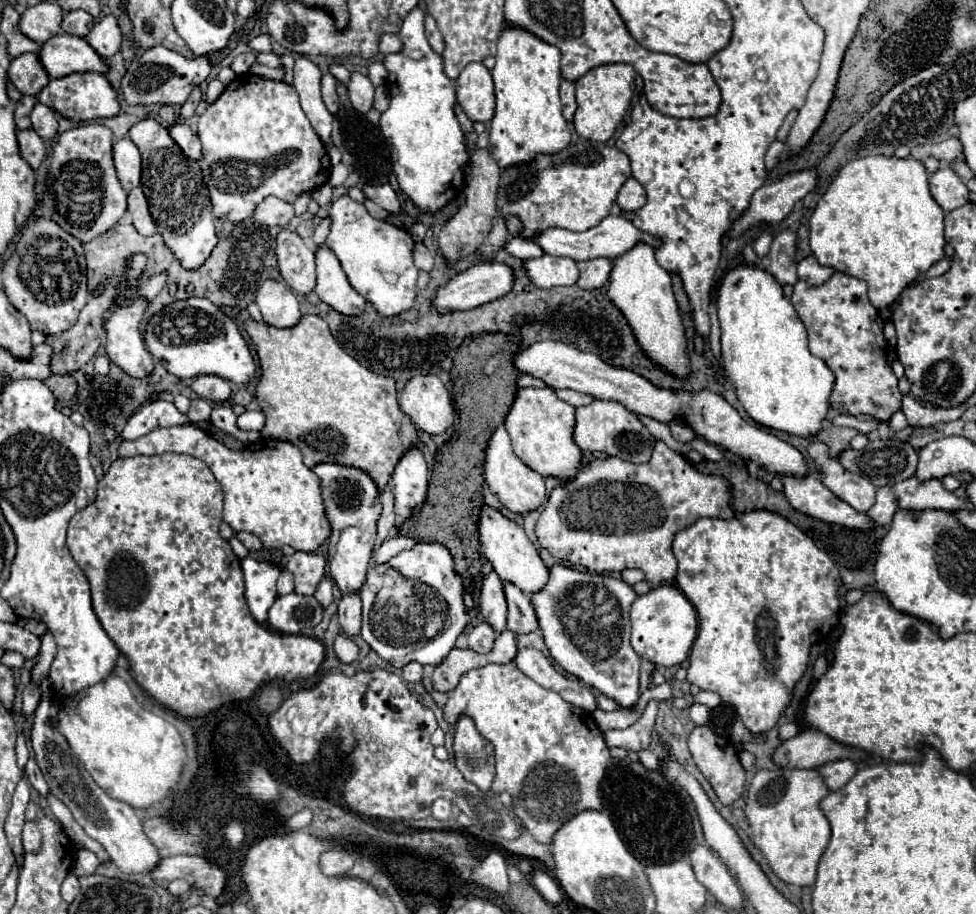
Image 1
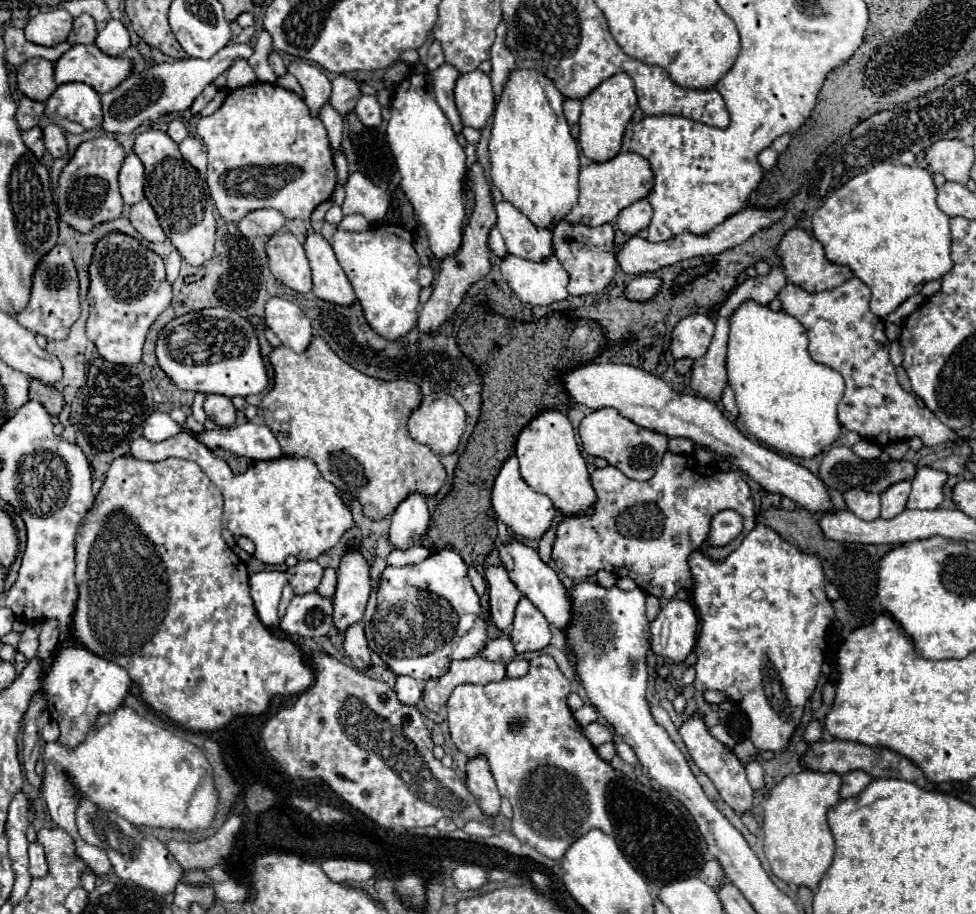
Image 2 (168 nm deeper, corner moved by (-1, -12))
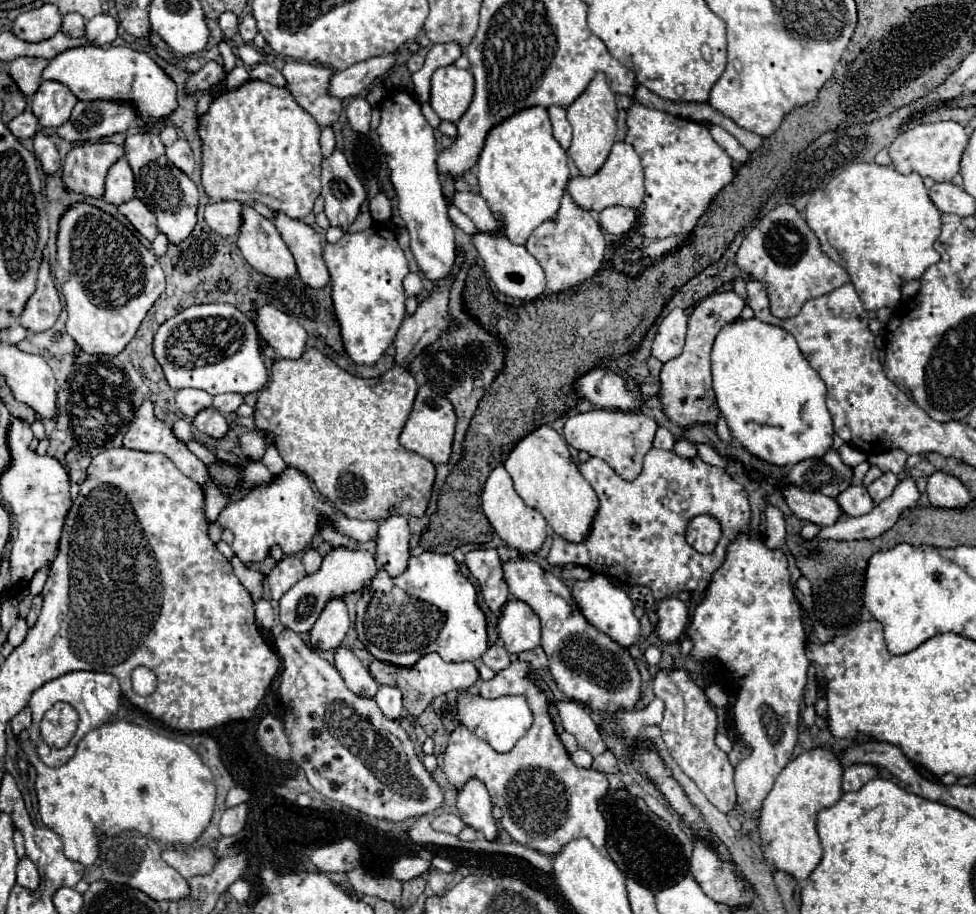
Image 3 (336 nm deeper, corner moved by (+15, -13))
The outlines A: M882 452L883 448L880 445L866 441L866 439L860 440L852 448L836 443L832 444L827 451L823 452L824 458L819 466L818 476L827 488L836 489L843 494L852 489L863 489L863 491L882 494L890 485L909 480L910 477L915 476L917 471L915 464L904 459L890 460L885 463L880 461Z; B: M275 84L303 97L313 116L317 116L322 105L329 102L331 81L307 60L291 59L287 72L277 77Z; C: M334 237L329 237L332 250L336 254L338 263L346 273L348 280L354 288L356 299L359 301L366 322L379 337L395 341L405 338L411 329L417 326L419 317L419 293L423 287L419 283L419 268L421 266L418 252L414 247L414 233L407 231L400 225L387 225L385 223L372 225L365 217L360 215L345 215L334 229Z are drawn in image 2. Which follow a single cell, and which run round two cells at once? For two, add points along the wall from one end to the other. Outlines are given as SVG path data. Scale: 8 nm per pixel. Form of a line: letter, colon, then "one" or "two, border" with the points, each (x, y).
A: two, border (852, 448), (851, 450), (861, 458), (879, 458)
B: two, border (287, 72), (299, 83), (303, 97)
C: two, border (372, 225), (369, 229), (361, 232), (336, 228)

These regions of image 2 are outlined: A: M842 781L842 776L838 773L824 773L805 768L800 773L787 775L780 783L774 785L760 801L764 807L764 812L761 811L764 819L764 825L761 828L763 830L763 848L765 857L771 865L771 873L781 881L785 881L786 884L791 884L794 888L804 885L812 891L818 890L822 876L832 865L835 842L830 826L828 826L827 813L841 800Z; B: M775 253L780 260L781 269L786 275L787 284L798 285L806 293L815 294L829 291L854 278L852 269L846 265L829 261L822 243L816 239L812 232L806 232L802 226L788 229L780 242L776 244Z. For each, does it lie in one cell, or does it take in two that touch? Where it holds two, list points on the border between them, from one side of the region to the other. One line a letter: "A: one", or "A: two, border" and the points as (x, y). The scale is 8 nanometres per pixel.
A: one
B: one

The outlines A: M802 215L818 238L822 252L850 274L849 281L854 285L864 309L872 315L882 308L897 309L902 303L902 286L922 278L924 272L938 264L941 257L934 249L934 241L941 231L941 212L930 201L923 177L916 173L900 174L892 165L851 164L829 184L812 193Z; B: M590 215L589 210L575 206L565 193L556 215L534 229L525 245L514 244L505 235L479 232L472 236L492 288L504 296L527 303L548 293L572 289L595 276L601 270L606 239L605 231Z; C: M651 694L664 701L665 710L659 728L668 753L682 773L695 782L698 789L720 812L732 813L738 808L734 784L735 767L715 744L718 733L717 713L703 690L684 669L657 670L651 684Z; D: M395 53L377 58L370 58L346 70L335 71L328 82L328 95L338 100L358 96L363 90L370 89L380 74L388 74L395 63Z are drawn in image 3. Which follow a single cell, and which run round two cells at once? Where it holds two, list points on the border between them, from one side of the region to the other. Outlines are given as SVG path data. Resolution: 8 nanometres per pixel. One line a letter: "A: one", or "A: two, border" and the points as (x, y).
A: one
B: two, border (525, 245), (525, 249), (543, 269), (546, 290), (548, 292)
C: one
D: one

